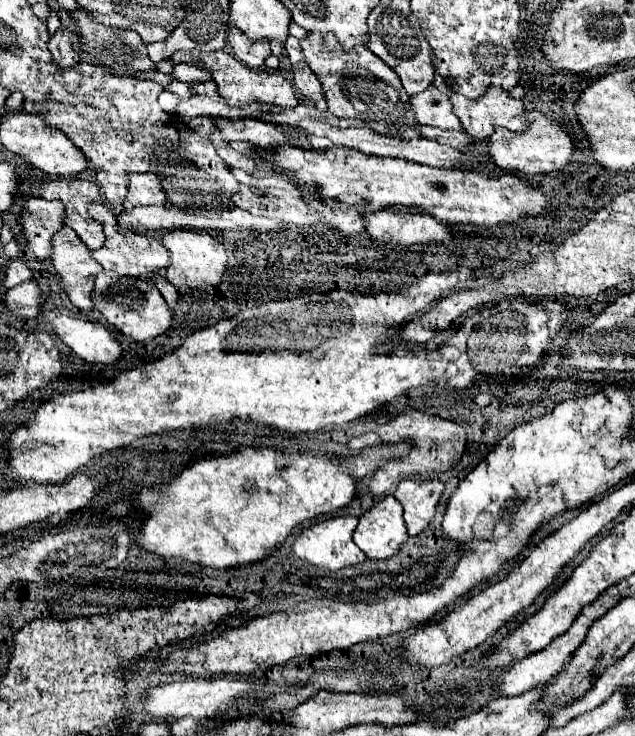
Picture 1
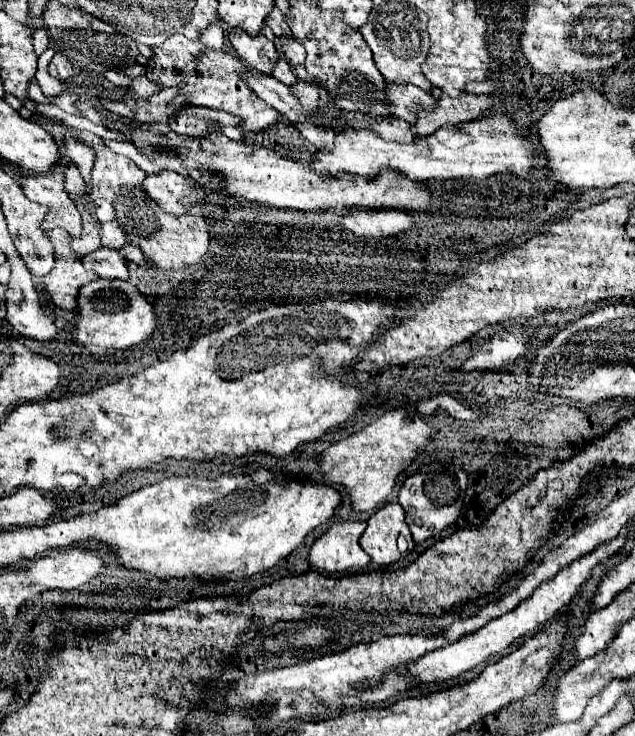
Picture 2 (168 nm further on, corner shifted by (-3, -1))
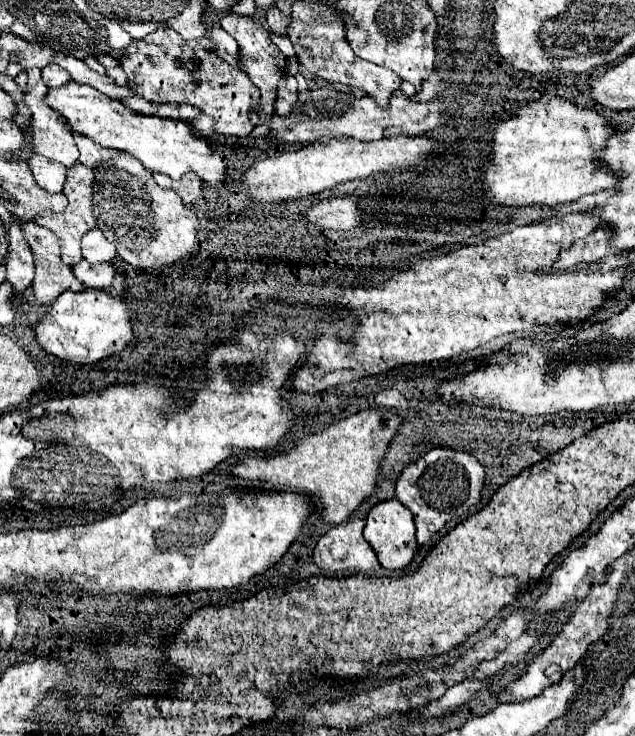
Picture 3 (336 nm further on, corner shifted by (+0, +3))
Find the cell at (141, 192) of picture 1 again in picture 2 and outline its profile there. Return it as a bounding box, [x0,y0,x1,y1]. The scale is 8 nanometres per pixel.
[142,171,206,215]

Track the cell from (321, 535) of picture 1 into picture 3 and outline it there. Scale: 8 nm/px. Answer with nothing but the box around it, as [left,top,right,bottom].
[313,519,381,573]

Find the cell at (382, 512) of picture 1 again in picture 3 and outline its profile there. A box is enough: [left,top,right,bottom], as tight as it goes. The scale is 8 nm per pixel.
[363,499,419,569]

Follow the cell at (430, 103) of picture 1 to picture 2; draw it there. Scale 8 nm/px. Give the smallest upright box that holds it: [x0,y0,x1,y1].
[386,83,438,123]

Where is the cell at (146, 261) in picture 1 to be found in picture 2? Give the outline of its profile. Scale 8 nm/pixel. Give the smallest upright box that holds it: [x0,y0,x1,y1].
[82,249,128,279]

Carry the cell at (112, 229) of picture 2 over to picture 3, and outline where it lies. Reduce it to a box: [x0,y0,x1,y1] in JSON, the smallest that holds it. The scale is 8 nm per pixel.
[83,229,115,265]

